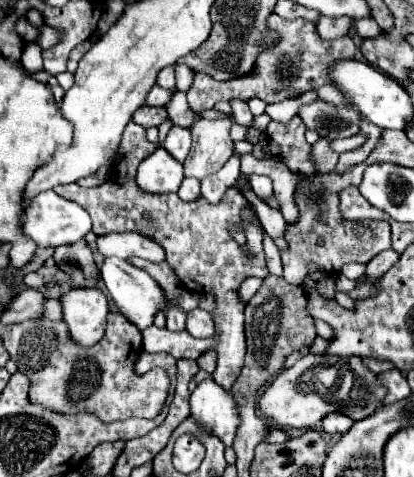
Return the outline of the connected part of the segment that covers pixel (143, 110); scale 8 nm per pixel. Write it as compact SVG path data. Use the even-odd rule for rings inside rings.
M141 106L133 116L133 122L143 126L143 128L159 126L165 120L167 120L167 110L161 108L161 106Z

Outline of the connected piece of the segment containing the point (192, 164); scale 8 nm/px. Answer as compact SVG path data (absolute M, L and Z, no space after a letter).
M197 120L191 126L193 148L183 162L183 174L197 180L217 172L233 154L229 128L233 120Z

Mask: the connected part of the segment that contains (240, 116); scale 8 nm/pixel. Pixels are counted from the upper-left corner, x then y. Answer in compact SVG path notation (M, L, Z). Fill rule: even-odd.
M229 100L229 104L231 104L231 110L233 110L235 122L241 124L241 126L249 126L251 120L253 120L253 114L251 114L247 102L243 102L243 100Z

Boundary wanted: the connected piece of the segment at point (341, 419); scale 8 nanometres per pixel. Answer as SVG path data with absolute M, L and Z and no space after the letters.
M331 412L331 414L327 414L321 422L319 422L319 428L323 430L323 432L329 432L329 434L335 434L335 432L341 432L341 434L345 434L349 428L353 426L353 420L349 418L349 416L345 416L345 414L341 414L341 412Z

